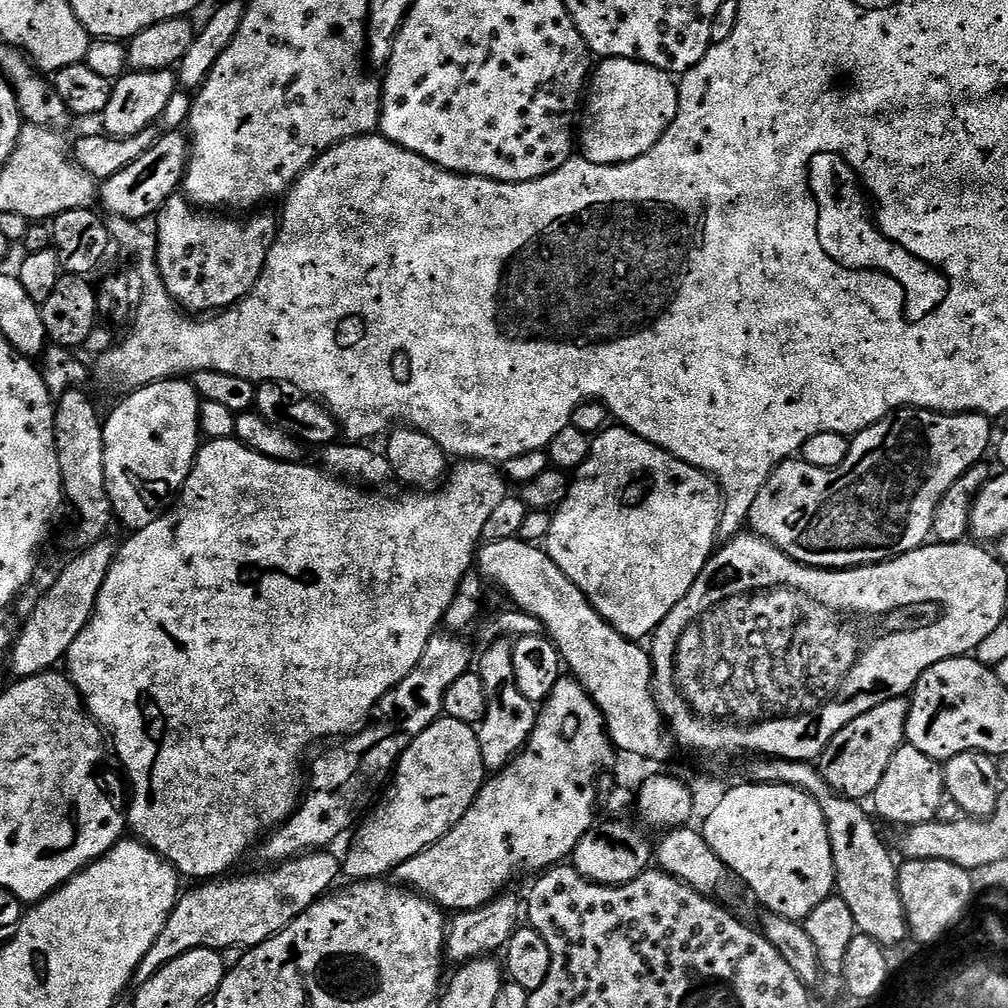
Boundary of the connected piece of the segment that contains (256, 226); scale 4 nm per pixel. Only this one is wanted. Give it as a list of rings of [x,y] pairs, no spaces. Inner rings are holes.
[[[173,194],[172,197],[159,208],[154,217],[154,223],[156,223],[156,228],[154,227],[154,235],[156,237],[156,265],[160,271],[162,282],[166,286],[166,290],[172,295],[173,300],[180,305],[181,309],[187,310],[192,314],[215,314],[225,308],[232,307],[233,304],[237,304],[239,300],[250,295],[252,288],[258,282],[258,278],[264,273],[266,258],[270,254],[270,250],[276,241],[276,230],[278,227],[278,220],[275,215],[273,217],[256,215],[260,214],[249,215],[252,216],[249,220],[231,220],[231,218],[228,217],[231,215],[228,214],[217,214],[212,210],[197,210],[183,195],[180,194]]]

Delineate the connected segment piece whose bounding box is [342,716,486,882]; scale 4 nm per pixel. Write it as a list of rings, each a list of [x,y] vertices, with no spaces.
[[[449,716],[435,720],[400,756],[392,789],[391,784],[387,789],[388,801],[377,803],[376,813],[355,829],[356,837],[348,853],[342,856],[343,875],[349,876],[349,881],[359,882],[387,877],[387,872],[395,873],[406,858],[414,858],[414,854],[441,840],[462,819],[484,787],[485,779],[477,729]]]

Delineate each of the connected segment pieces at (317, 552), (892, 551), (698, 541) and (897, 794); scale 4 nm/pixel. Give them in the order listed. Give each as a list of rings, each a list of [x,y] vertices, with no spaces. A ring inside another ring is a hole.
[[[235,438],[231,440],[208,440],[199,449],[196,460],[189,471],[189,476],[175,497],[175,500],[177,499],[176,505],[165,516],[164,513],[157,515],[156,520],[151,522],[150,526],[146,526],[145,529],[140,531],[133,531],[128,536],[130,537],[129,540],[125,544],[121,543],[119,545],[116,561],[110,566],[110,574],[106,574],[106,582],[102,582],[102,590],[98,594],[98,602],[94,606],[90,622],[86,622],[82,634],[78,634],[78,638],[74,638],[74,646],[70,646],[66,657],[66,665],[68,664],[68,668],[66,667],[67,675],[70,677],[73,686],[79,690],[80,698],[84,701],[84,707],[91,712],[92,719],[106,733],[111,747],[112,744],[116,747],[116,752],[120,755],[120,760],[124,763],[125,770],[128,771],[128,780],[132,783],[132,805],[126,808],[126,820],[130,825],[131,831],[133,828],[137,832],[133,833],[143,843],[147,844],[149,848],[153,848],[165,860],[172,863],[181,877],[188,878],[188,876],[193,876],[196,879],[193,881],[196,882],[207,882],[213,878],[223,877],[225,873],[232,870],[227,870],[227,868],[234,867],[236,859],[256,839],[258,839],[257,841],[261,839],[260,828],[275,830],[296,811],[302,799],[300,755],[307,750],[308,744],[314,743],[315,740],[324,740],[327,736],[344,738],[349,734],[355,733],[369,719],[370,713],[380,703],[380,699],[391,688],[398,686],[398,682],[402,682],[402,678],[406,678],[406,674],[410,674],[410,670],[414,670],[414,666],[418,666],[418,662],[426,650],[426,642],[430,642],[430,638],[435,636],[441,625],[445,623],[447,610],[461,591],[460,583],[463,582],[464,575],[468,572],[468,567],[471,564],[473,567],[474,561],[477,559],[478,545],[484,540],[486,522],[490,518],[490,514],[498,507],[498,502],[502,502],[510,492],[509,485],[506,483],[501,469],[495,463],[486,460],[460,460],[457,463],[457,468],[455,465],[449,471],[443,483],[435,490],[408,490],[405,491],[407,492],[405,496],[400,496],[397,500],[391,500],[388,496],[375,496],[372,493],[375,491],[365,490],[347,479],[332,475],[331,472],[323,467],[317,466],[315,468],[314,465],[306,463],[288,463],[264,457]]]
[[[897,408],[894,414],[889,414],[880,419],[876,424],[872,424],[866,430],[857,432],[851,437],[848,445],[848,453],[846,454],[846,462],[842,462],[842,466],[834,466],[833,468],[819,468],[818,466],[810,466],[802,459],[789,458],[783,460],[781,464],[770,474],[770,478],[762,486],[762,490],[758,494],[758,498],[754,498],[754,506],[748,515],[748,524],[751,531],[757,536],[761,536],[763,540],[768,540],[775,548],[782,550],[792,560],[797,560],[799,564],[805,564],[807,568],[827,568],[835,570],[837,568],[861,568],[863,564],[880,564],[884,560],[893,560],[895,556],[901,556],[907,552],[913,552],[916,548],[924,547],[926,541],[932,536],[932,523],[934,522],[934,510],[938,510],[938,502],[942,502],[942,494],[946,494],[946,490],[950,490],[950,486],[954,486],[954,482],[958,478],[962,478],[962,474],[966,474],[966,470],[970,470],[970,466],[981,463],[985,459],[984,451],[989,451],[990,445],[994,440],[994,432],[992,436],[993,421],[989,417],[981,416],[979,412],[933,412],[930,408]]]
[[[605,427],[604,431],[592,440],[592,448],[588,451],[586,462],[582,462],[579,468],[575,469],[566,498],[560,503],[560,507],[555,509],[550,534],[546,541],[546,551],[548,557],[562,570],[562,574],[566,574],[566,578],[570,578],[570,582],[574,582],[578,590],[582,590],[584,597],[593,604],[596,613],[606,623],[614,626],[614,630],[618,630],[618,634],[622,634],[628,640],[640,642],[643,641],[643,636],[651,637],[663,619],[674,610],[682,598],[686,597],[687,592],[694,586],[698,574],[702,574],[702,570],[708,565],[712,553],[717,551],[716,540],[718,541],[720,536],[722,493],[719,484],[708,473],[682,462],[677,456],[672,456],[666,450],[654,446],[649,440],[642,439],[628,428],[612,427]]]
[[[910,743],[901,744],[894,758],[890,758],[890,766],[886,766],[886,774],[882,774],[882,782],[878,782],[876,791],[870,797],[870,804],[874,812],[876,807],[875,815],[881,821],[889,820],[899,826],[925,824],[937,819],[941,815],[940,807],[946,804],[941,761],[927,757]]]

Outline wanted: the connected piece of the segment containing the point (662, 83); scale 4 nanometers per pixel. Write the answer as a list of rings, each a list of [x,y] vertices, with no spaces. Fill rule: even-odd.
[[[604,58],[597,64],[578,124],[578,148],[592,164],[625,164],[650,151],[674,122],[680,90],[669,73],[638,60]]]

